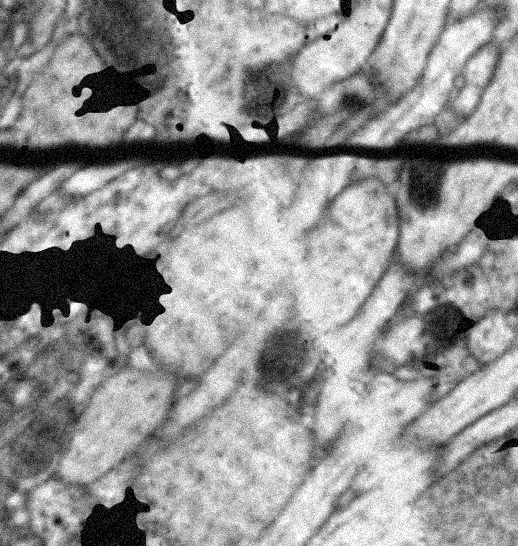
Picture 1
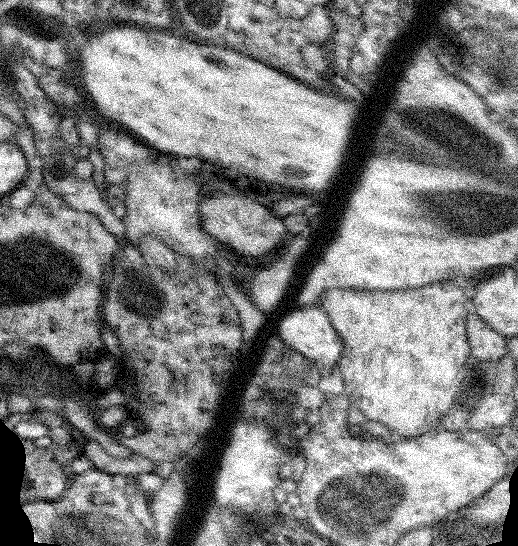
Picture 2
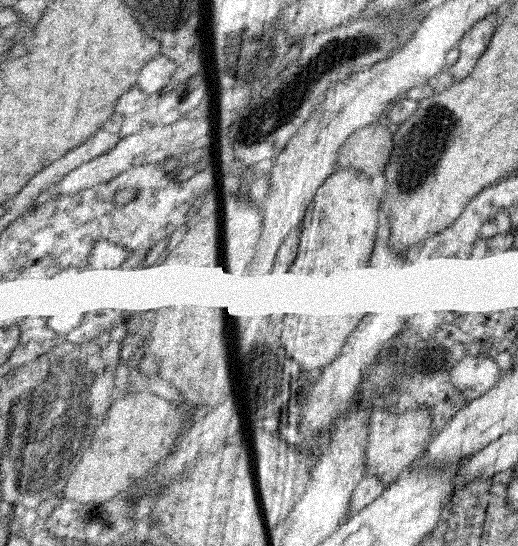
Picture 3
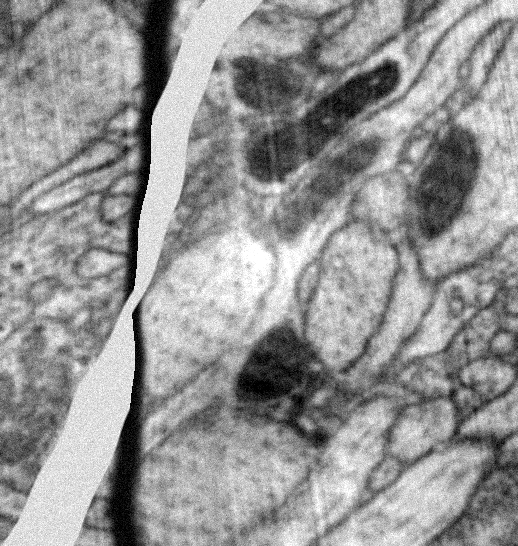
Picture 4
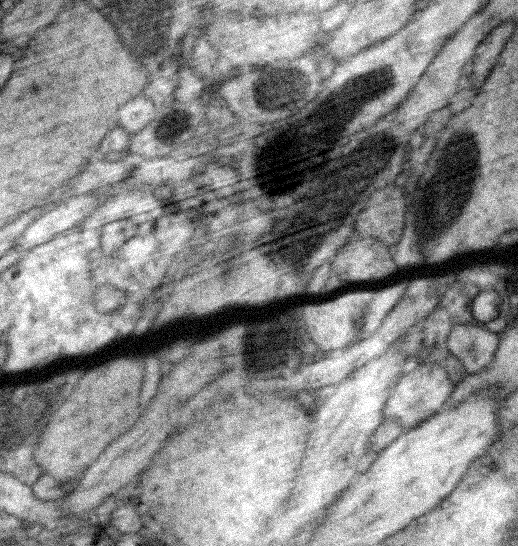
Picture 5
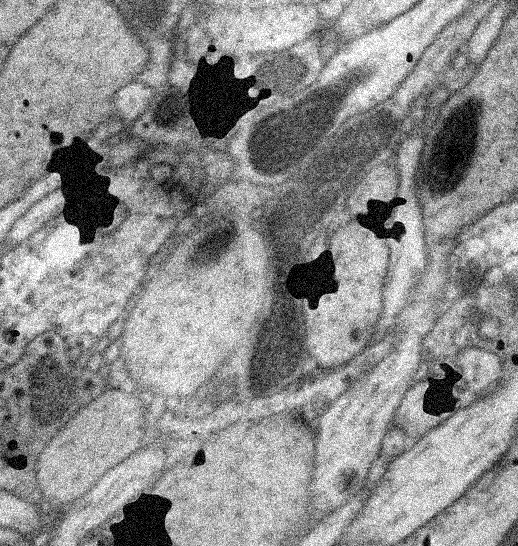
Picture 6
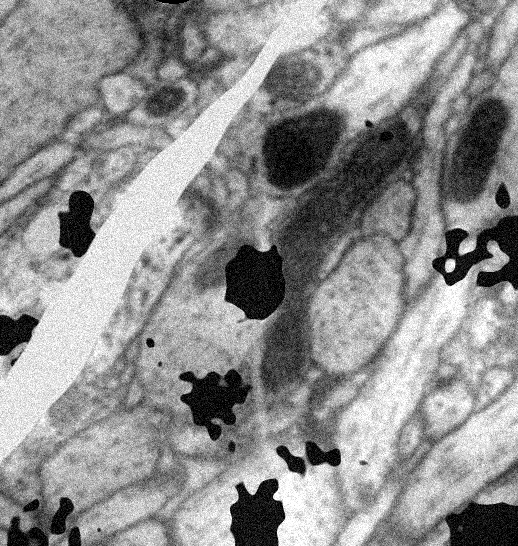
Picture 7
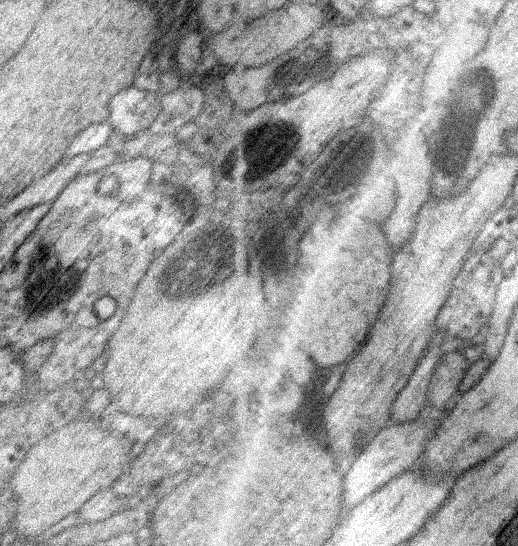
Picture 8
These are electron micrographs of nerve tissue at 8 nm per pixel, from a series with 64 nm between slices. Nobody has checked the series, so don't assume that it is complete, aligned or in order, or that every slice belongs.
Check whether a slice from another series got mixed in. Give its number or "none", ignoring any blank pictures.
2

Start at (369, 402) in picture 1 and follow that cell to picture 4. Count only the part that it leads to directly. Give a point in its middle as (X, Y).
(425, 427)

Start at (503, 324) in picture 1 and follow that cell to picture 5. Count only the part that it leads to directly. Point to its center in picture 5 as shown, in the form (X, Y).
(478, 347)

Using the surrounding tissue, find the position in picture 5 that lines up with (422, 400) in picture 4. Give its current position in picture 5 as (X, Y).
(411, 372)

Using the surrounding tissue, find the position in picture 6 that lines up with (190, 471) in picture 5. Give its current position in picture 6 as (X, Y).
(193, 485)

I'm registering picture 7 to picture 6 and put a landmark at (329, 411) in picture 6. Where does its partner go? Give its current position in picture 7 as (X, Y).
(342, 421)

